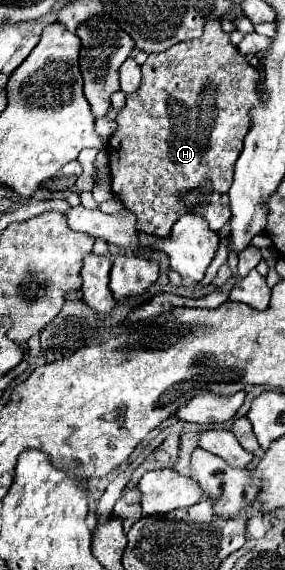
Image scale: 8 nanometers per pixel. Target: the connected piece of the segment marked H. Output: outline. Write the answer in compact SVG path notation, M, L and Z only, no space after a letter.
M210 20L204 26L204 34L200 38L188 40L188 42L180 42L172 48L168 48L166 52L160 54L150 54L146 64L142 66L142 86L138 88L138 92L126 96L126 106L120 110L118 114L118 130L112 136L112 140L108 142L108 158L110 158L110 176L112 176L112 192L114 196L126 206L130 208L136 216L138 216L138 230L156 238L168 238L170 230L174 226L174 222L184 216L184 214L200 214L210 230L218 232L228 220L230 220L230 208L228 208L228 188L232 184L232 170L234 170L234 162L242 152L242 144L244 144L244 136L250 130L250 110L256 108L260 104L260 74L254 66L248 64L248 60L244 60L244 56L238 52L238 48L234 48L230 44L230 36L220 28L220 20Z

